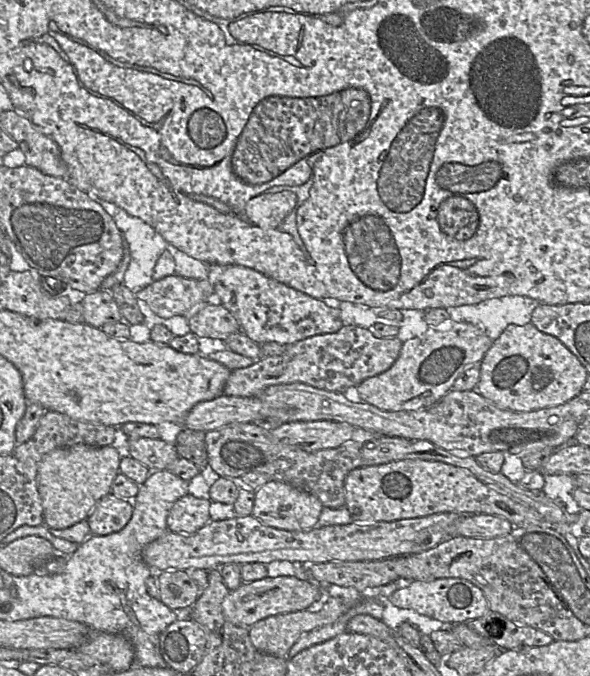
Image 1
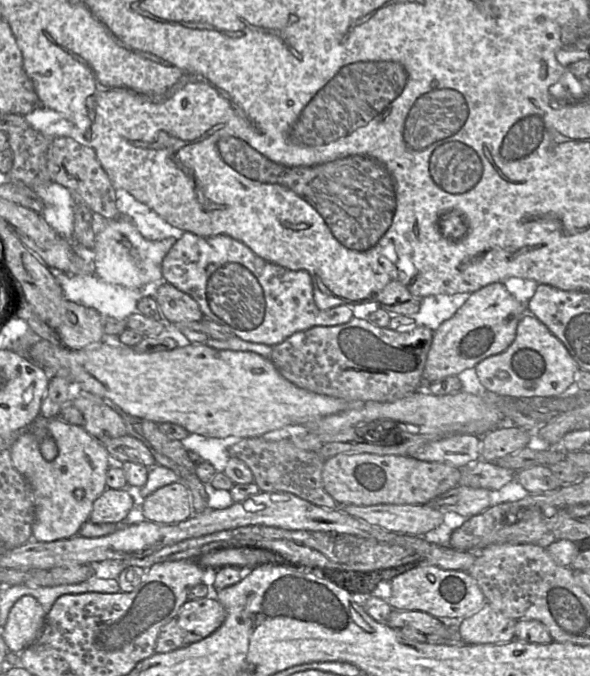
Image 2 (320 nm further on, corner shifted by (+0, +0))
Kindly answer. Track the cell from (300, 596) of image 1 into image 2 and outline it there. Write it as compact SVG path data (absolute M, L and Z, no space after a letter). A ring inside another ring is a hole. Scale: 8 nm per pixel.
M213 595L199 600L187 600L176 617L186 645L210 636L225 619L226 611Z

